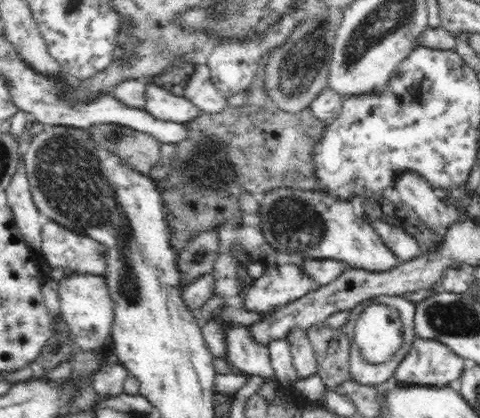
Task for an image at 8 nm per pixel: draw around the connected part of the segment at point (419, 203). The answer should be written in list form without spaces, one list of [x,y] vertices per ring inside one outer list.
[[[402,172],[395,176],[394,190],[401,200],[415,211],[417,217],[435,232],[440,226],[447,228],[461,218],[443,203],[437,190],[417,172]]]

